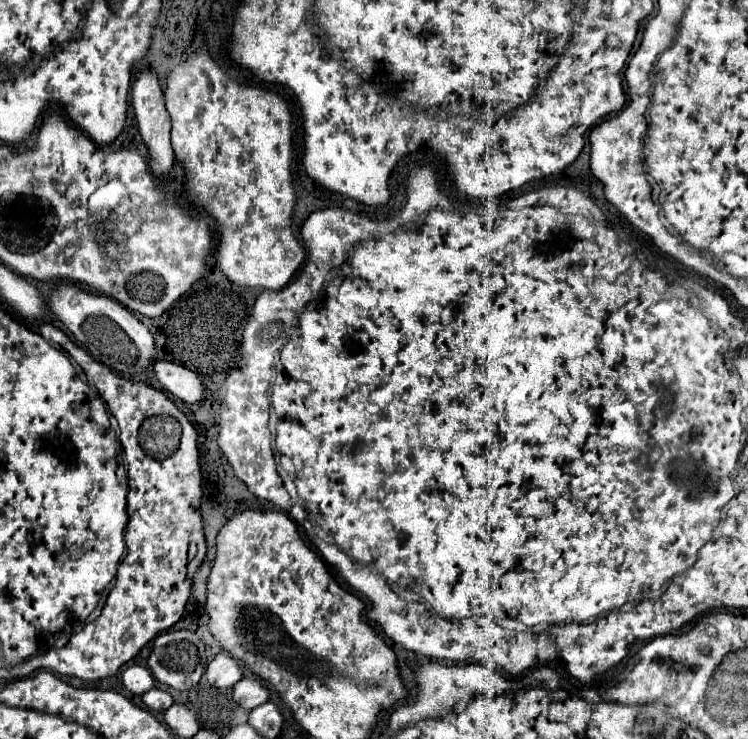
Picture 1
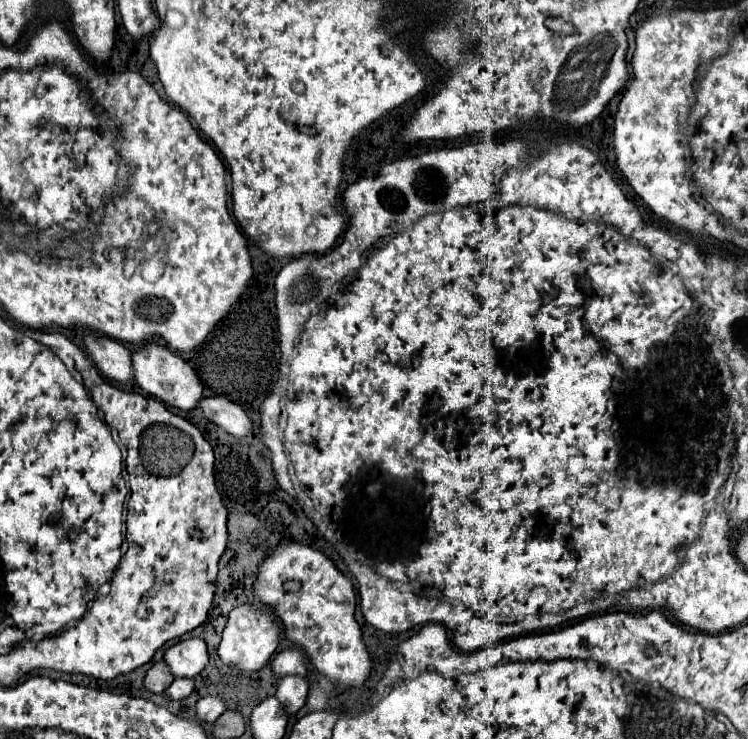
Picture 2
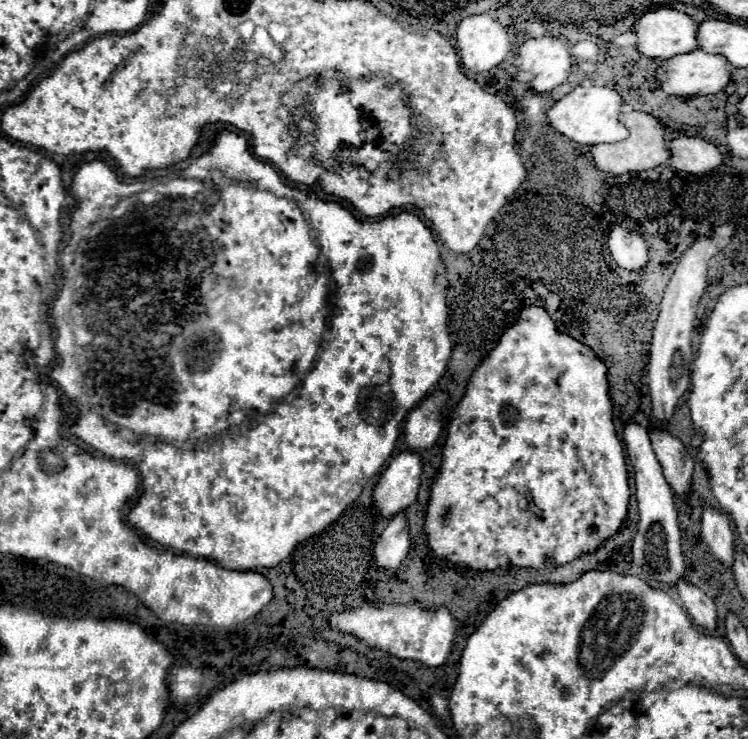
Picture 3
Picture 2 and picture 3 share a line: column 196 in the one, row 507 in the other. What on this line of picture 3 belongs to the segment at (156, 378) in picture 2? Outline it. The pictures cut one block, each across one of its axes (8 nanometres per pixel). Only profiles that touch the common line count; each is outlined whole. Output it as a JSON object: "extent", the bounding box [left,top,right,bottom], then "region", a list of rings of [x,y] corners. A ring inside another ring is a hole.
{"extent":[374,450,422,516],"region":[[[404,450],[392,458],[374,490],[374,504],[380,516],[394,516],[418,498],[422,470],[418,452]]]}

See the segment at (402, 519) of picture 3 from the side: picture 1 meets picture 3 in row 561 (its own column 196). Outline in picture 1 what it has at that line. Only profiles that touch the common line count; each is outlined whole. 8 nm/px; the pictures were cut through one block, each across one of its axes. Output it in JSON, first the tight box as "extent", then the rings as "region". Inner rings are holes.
{"extent":[154,360,204,404],"region":[[[158,360],[154,364],[154,372],[156,372],[158,382],[170,394],[174,394],[178,400],[188,402],[188,404],[196,404],[204,398],[204,386],[192,370],[172,364],[168,360]]]}

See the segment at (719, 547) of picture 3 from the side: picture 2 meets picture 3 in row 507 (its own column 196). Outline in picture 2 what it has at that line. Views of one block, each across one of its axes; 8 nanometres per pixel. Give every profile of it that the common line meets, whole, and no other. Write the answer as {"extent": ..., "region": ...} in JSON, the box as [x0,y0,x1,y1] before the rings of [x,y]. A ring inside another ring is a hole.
{"extent":[196,696,226,722],"region":[[[204,696],[196,704],[198,718],[204,722],[216,722],[224,714],[224,710],[226,710],[226,706],[218,696]]]}

